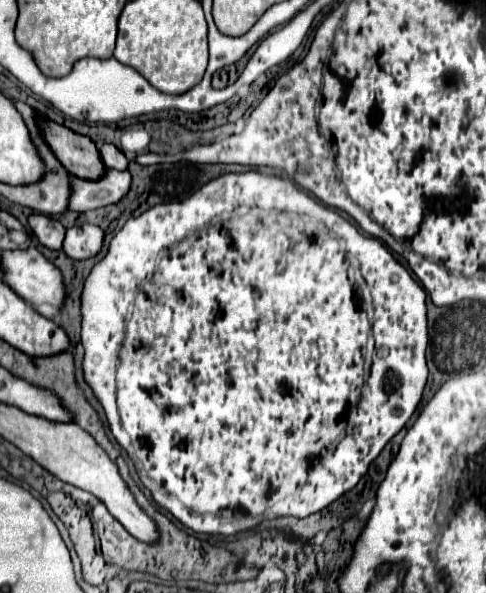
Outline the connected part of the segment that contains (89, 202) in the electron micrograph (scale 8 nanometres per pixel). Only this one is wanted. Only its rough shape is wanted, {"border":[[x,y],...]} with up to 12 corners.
{"border":[[107,169],[99,181],[71,177],[69,209],[85,213],[117,203],[129,171]]}

